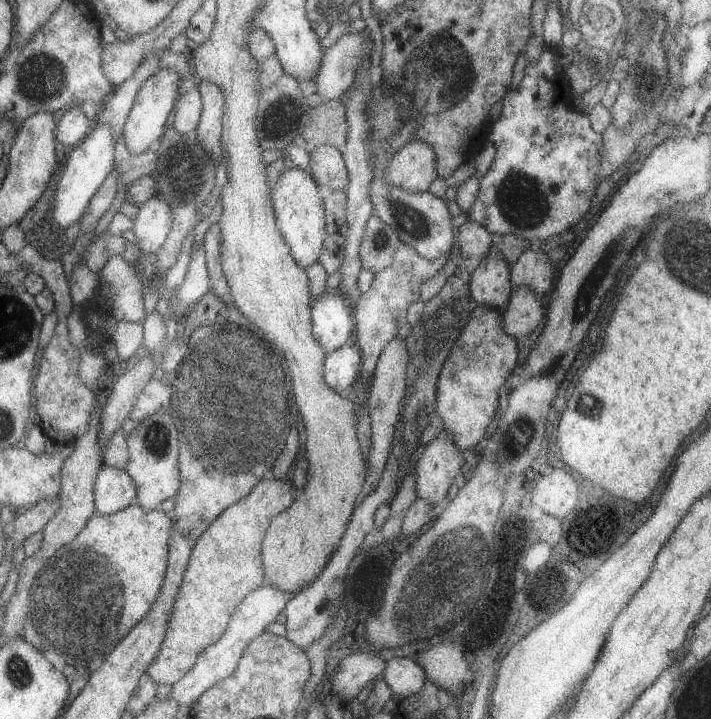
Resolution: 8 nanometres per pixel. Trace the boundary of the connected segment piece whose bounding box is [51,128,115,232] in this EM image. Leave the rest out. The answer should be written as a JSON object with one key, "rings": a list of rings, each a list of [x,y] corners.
{"rings":[[[91,128],[91,132],[69,152],[69,156],[63,160],[63,172],[61,178],[55,182],[55,200],[51,210],[51,232],[65,232],[73,222],[77,222],[85,208],[89,206],[93,194],[103,184],[103,180],[113,170],[113,138],[109,128]]]}

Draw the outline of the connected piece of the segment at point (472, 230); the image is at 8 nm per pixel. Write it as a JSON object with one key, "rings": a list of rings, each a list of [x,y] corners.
{"rings":[[[463,222],[457,232],[457,250],[461,254],[461,258],[465,258],[467,262],[469,260],[481,260],[489,250],[491,250],[491,244],[493,244],[493,234],[487,232],[481,224],[477,222]]]}

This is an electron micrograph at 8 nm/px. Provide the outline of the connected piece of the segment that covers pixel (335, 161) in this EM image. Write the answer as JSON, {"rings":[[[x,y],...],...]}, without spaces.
{"rings":[[[317,146],[309,150],[307,172],[321,190],[329,192],[341,192],[341,188],[349,182],[343,154],[333,146]]]}

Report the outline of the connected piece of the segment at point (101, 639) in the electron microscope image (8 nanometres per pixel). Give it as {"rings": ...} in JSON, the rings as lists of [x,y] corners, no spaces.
{"rings":[[[135,504],[111,516],[93,514],[87,520],[87,526],[71,540],[71,544],[63,546],[51,558],[47,558],[35,576],[29,590],[29,616],[33,630],[41,638],[37,646],[43,650],[53,668],[61,672],[63,668],[71,668],[71,676],[67,676],[67,680],[71,680],[71,696],[83,688],[87,672],[91,672],[95,664],[101,664],[103,656],[107,656],[107,652],[111,652],[111,648],[119,644],[119,640],[127,636],[127,632],[131,632],[139,620],[143,620],[145,612],[155,602],[163,580],[171,524],[173,520],[161,508],[145,512]]]}

